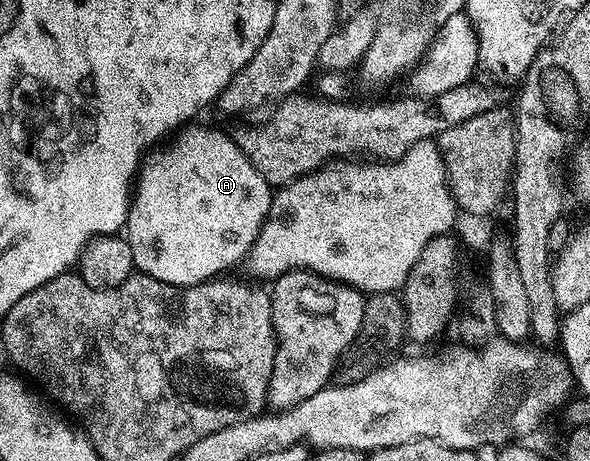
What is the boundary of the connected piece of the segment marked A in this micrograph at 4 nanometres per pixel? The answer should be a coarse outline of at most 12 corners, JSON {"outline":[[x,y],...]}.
{"outline":[[227,131],[141,159],[135,271],[179,288],[241,263],[274,195]]}

